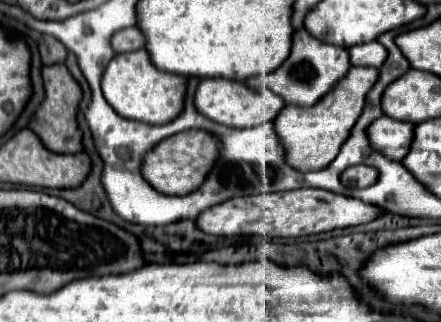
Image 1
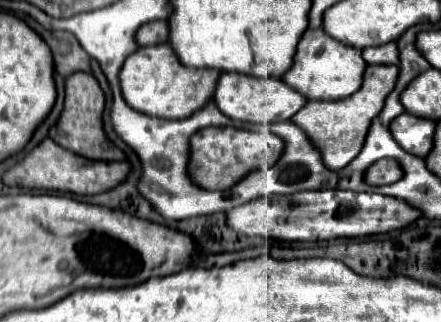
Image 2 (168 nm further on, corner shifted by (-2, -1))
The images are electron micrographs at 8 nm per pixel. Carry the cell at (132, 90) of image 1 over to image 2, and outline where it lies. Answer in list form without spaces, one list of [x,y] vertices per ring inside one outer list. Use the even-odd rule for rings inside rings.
[[[157,44],[157,46],[143,46],[135,50],[123,64],[119,72],[119,86],[121,94],[127,102],[137,112],[143,112],[147,116],[157,116],[157,118],[187,118],[213,96],[215,84],[217,84],[219,72],[215,70],[189,70],[183,66],[177,58],[171,46]]]

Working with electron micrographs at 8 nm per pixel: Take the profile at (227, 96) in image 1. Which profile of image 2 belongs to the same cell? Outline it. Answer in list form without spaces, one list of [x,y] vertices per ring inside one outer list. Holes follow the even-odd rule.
[[[221,74],[213,92],[213,102],[217,108],[241,122],[251,124],[273,124],[281,120],[289,120],[301,106],[307,102],[299,92],[291,90],[281,78],[251,78],[245,74]]]

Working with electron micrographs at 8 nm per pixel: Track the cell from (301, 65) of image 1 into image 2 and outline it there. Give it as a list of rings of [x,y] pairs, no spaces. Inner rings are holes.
[[[305,30],[297,44],[295,62],[281,76],[281,80],[293,90],[299,90],[299,94],[303,94],[307,100],[341,100],[361,88],[365,68],[367,62],[363,62],[357,48],[333,40],[323,30]]]

